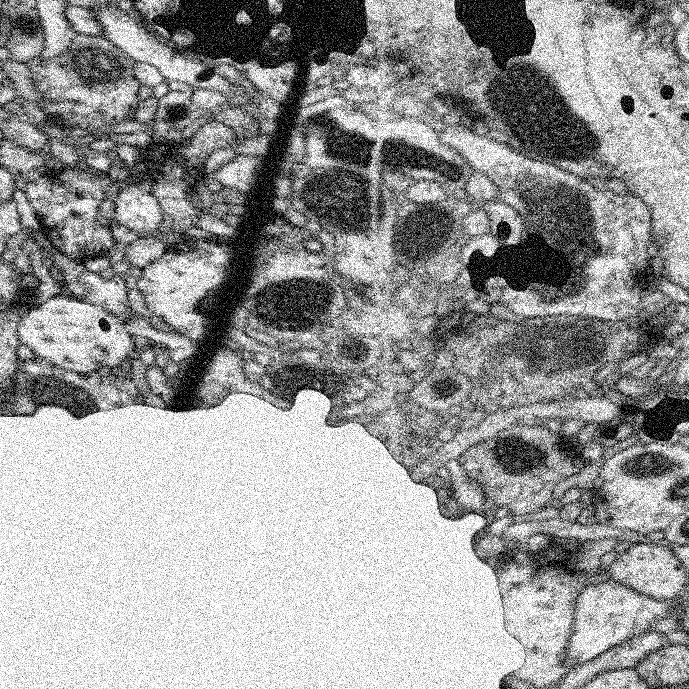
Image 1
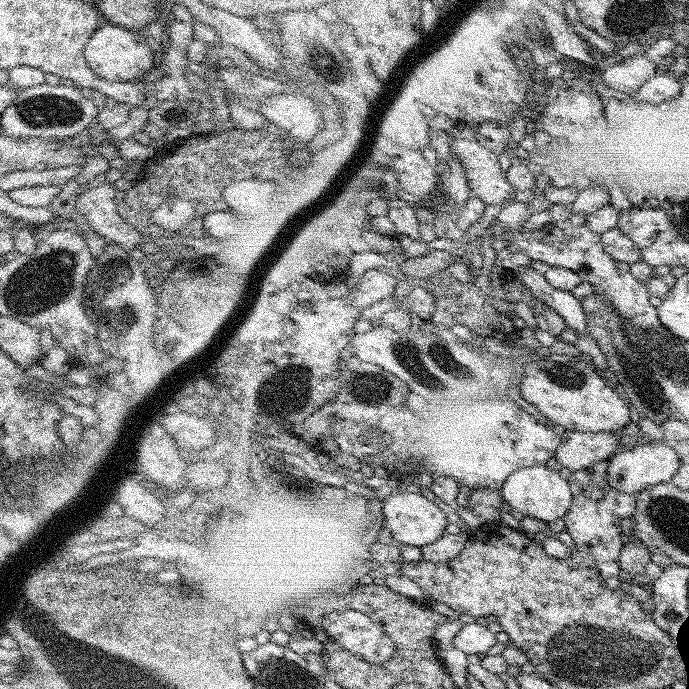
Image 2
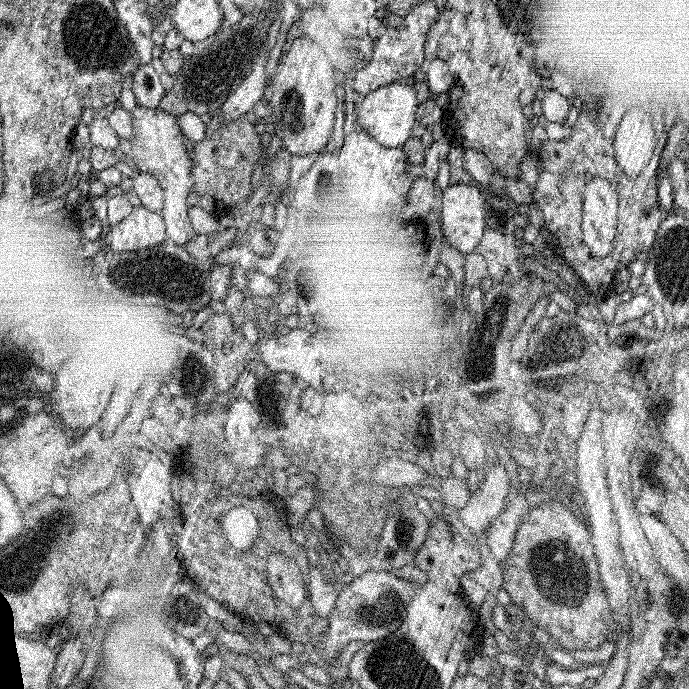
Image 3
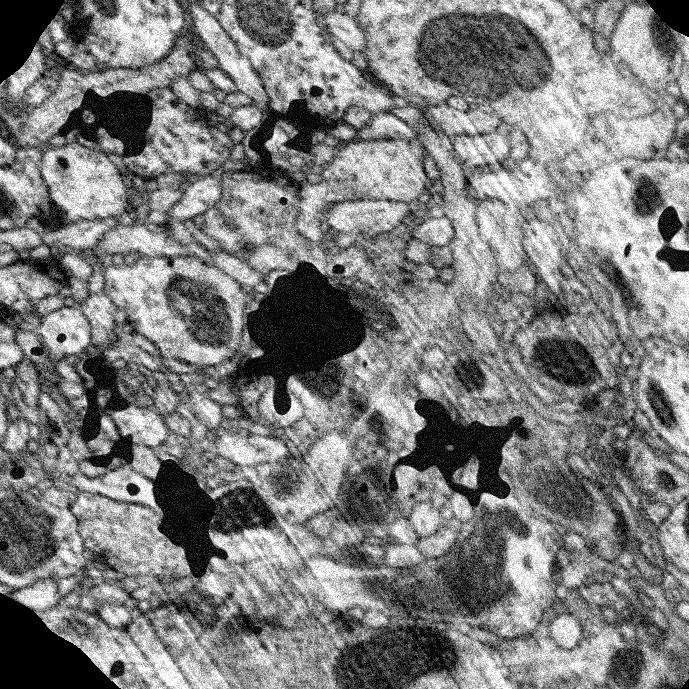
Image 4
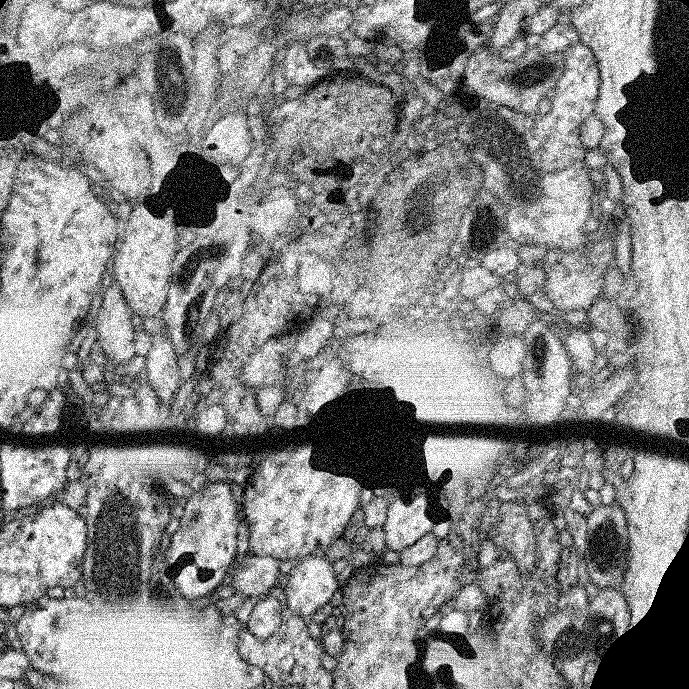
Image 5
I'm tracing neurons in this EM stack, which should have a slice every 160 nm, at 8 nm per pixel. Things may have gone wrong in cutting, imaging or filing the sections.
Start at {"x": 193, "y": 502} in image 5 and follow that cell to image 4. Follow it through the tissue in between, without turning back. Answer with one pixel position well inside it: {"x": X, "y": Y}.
{"x": 82, "y": 181}

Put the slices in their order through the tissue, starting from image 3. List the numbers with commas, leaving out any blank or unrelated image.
3, 2, 5, 1, 4

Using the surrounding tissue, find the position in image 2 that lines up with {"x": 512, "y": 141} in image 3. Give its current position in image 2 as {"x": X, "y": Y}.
{"x": 463, "y": 586}

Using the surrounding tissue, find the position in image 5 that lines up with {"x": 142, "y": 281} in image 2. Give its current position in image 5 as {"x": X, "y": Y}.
{"x": 453, "y": 148}

